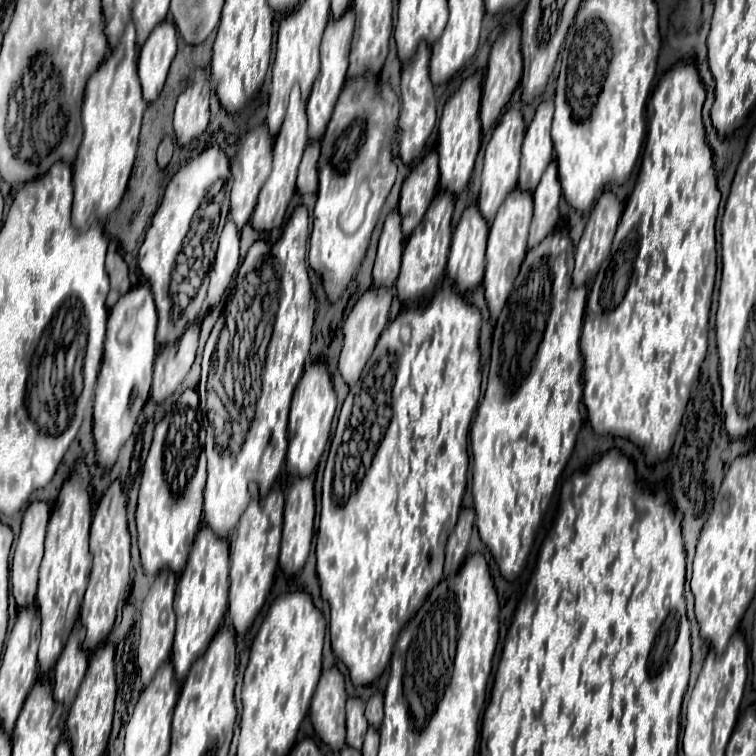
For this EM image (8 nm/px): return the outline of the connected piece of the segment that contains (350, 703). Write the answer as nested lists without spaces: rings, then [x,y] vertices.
[[[359,696],[347,698],[347,744],[361,750],[363,730],[367,730],[367,720],[363,716],[363,700]]]

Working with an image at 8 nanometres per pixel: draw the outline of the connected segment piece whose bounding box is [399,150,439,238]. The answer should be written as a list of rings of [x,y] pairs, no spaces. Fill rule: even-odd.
[[[427,152],[417,166],[413,166],[411,174],[405,178],[399,200],[399,214],[403,220],[403,236],[407,238],[415,226],[421,222],[429,202],[435,196],[439,182],[437,168],[437,152]]]

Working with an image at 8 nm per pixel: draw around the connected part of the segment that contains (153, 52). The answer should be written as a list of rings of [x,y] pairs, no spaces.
[[[161,22],[153,28],[149,38],[145,40],[141,52],[139,52],[139,82],[143,88],[143,98],[147,102],[153,102],[167,78],[169,64],[175,56],[177,48],[177,34],[175,26],[171,22]]]

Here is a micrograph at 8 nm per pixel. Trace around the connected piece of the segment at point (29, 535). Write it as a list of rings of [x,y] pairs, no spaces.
[[[43,500],[31,502],[23,514],[21,534],[11,564],[11,584],[13,584],[11,592],[17,600],[17,606],[35,604],[37,570],[43,558],[43,538],[49,514],[51,508]]]

